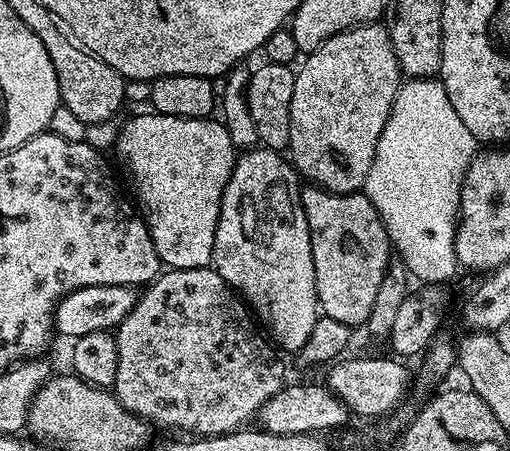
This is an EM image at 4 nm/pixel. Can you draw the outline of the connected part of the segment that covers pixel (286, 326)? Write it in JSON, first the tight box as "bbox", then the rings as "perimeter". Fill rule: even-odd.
{"bbox":[211,147,320,353],"perimeter":[[[267,147],[245,150],[237,158],[223,191],[211,264],[216,273],[222,275],[222,279],[247,303],[269,338],[282,351],[293,353],[304,348],[320,316],[317,284],[314,282],[313,248],[310,247],[309,223],[301,203],[301,188],[295,166],[277,150]]]}

